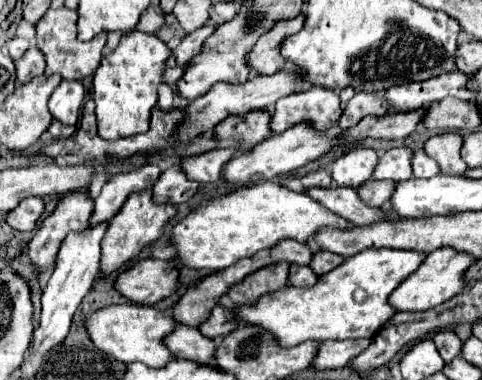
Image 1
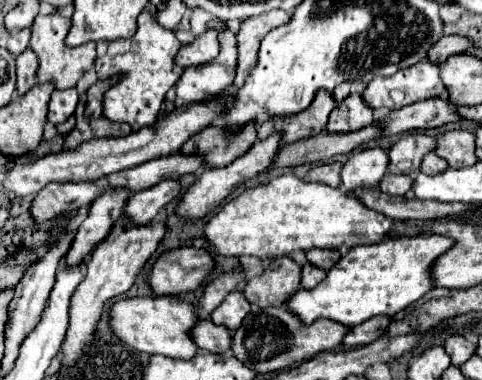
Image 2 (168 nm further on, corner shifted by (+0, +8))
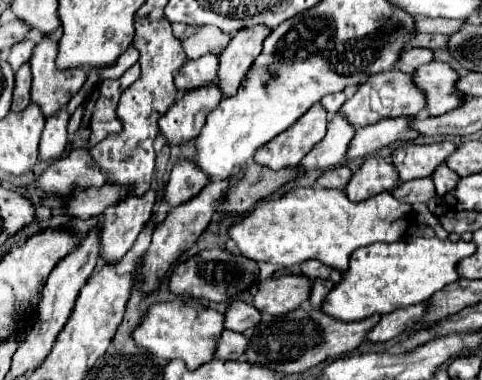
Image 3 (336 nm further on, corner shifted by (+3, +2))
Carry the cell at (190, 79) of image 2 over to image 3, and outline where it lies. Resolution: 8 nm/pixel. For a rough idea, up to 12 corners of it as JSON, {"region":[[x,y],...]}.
{"region":[[216,82],[182,94],[158,122],[168,146],[196,138],[220,100]]}

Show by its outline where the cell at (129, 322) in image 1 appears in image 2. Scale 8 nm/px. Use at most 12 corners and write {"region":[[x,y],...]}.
{"region":[[177,296],[125,298],[109,328],[145,354],[191,360],[195,306]]}

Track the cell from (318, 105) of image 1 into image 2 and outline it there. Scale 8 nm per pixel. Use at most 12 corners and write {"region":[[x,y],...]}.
{"region":[[319,90],[311,108],[283,120],[267,120],[257,134],[263,140],[281,132],[285,144],[315,136],[333,108],[331,92]]}

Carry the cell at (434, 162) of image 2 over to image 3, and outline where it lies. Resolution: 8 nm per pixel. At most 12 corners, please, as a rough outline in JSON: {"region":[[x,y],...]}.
{"region":[[446,164],[432,174],[438,196],[452,192],[460,176]]}

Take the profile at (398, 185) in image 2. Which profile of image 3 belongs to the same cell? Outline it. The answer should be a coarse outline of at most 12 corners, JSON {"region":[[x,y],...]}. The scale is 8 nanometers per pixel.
{"region":[[432,178],[400,184],[392,192],[400,202],[428,204],[436,198]]}

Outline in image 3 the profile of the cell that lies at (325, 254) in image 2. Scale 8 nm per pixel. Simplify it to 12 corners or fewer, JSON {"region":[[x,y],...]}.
{"region":[[302,262],[300,270],[310,280],[324,278],[334,284],[342,274],[330,266],[316,262]]}

